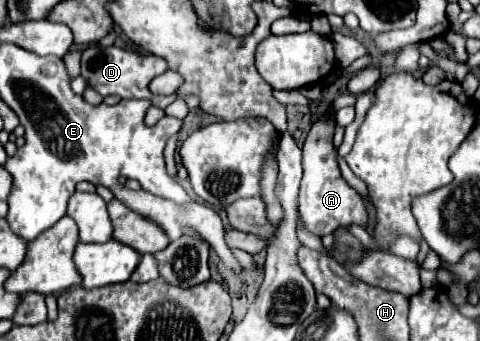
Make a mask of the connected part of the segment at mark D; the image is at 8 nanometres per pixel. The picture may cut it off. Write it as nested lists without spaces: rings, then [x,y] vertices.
[[[88,45],[82,51],[82,77],[88,79],[88,85],[94,87],[98,93],[106,95],[120,95],[122,99],[147,99],[152,105],[165,109],[176,99],[181,98],[176,93],[170,96],[158,96],[150,93],[148,83],[166,71],[166,61],[154,55],[140,55],[134,51],[126,51],[120,47],[100,47]]]

